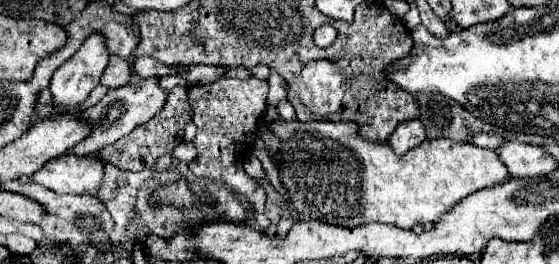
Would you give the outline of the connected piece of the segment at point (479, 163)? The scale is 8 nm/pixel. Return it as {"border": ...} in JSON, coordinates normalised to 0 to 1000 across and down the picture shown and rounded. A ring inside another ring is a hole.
{"border":[[[494,458],[487,489],[504,527],[501,572],[501,670],[515,708],[515,746],[540,822],[590,845],[597,830],[608,860],[640,860],[658,837],[680,837],[726,875],[744,852],[769,860],[816,769],[841,731],[894,701],[912,678],[905,625],[877,564],[859,564],[844,542],[819,542],[801,527],[758,534],[751,557],[733,564],[723,587],[708,587],[694,542],[662,542],[640,519],[633,466],[590,466],[590,458]]]}

